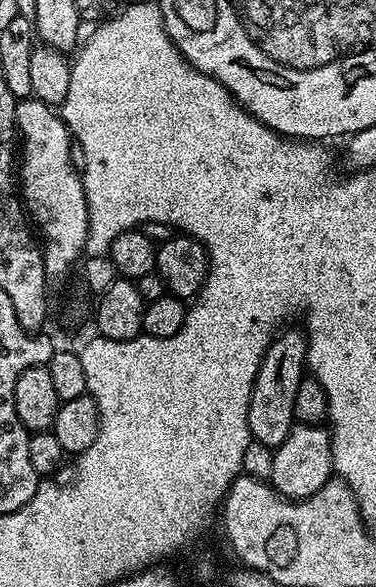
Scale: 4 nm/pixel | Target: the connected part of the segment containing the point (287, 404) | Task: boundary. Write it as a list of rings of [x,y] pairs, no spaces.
[[[283,330],[271,341],[271,345],[264,351],[263,361],[257,370],[255,381],[253,382],[253,394],[249,398],[247,429],[251,432],[251,440],[261,442],[274,450],[281,446],[281,442],[285,442],[285,438],[289,438],[291,429],[296,423],[293,398],[297,398],[297,386],[301,386],[303,381],[306,363],[307,338],[302,331],[286,332],[286,330]]]

